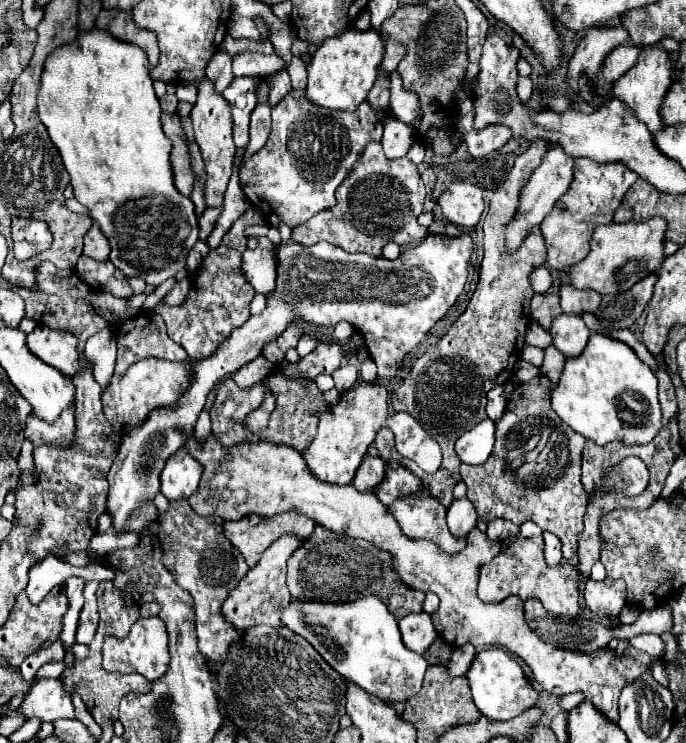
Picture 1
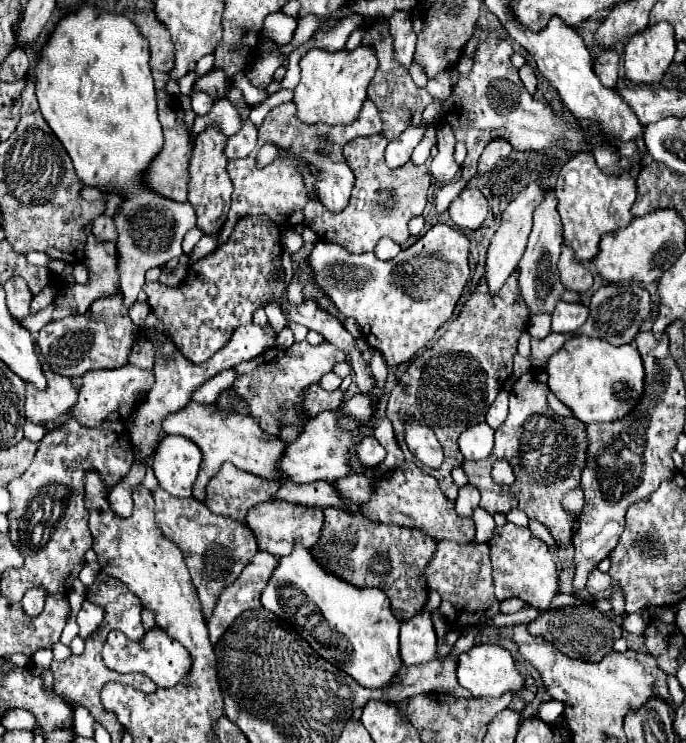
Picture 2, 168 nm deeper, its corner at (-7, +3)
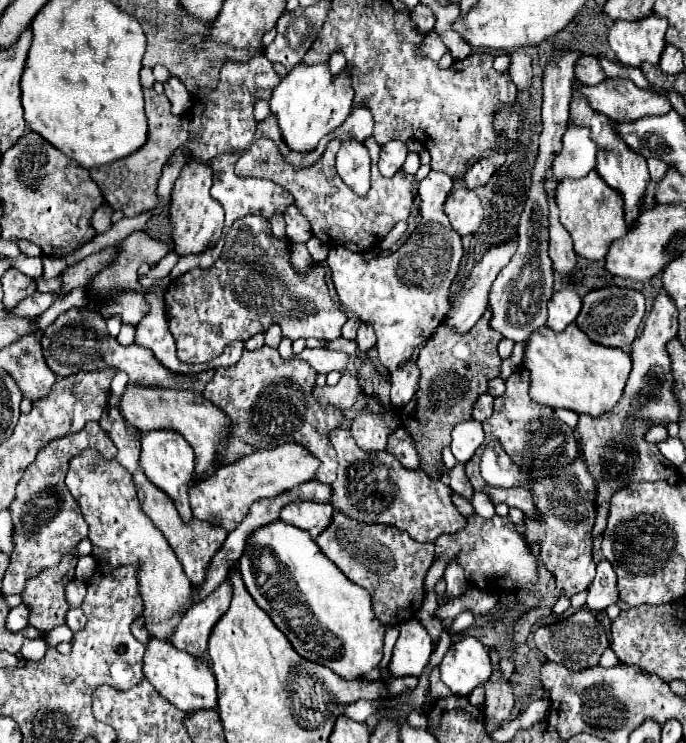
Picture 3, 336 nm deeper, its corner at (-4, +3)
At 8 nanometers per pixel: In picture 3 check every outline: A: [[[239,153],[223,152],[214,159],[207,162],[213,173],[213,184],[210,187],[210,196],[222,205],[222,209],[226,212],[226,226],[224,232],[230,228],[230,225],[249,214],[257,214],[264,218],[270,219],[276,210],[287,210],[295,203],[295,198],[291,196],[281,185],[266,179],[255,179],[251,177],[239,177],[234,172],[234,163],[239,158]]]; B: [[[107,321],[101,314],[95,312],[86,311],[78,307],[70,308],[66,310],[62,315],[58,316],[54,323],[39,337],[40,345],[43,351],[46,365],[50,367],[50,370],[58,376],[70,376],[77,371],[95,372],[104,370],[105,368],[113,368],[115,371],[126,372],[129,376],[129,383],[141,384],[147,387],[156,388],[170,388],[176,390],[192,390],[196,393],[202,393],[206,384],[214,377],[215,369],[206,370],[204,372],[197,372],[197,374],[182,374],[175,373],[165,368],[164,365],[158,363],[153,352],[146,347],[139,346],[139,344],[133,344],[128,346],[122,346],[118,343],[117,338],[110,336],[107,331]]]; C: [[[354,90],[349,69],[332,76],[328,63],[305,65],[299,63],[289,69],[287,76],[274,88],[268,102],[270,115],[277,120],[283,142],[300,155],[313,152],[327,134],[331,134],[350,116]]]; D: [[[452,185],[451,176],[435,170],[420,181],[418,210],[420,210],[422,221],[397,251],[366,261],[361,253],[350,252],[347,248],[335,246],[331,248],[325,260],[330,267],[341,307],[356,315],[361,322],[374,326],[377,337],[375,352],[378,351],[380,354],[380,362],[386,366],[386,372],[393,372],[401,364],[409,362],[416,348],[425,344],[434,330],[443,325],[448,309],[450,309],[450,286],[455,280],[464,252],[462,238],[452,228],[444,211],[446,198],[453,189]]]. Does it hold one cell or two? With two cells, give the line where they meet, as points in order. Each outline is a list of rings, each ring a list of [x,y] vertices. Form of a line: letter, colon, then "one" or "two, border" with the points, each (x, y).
A: one
B: one
C: one
D: one

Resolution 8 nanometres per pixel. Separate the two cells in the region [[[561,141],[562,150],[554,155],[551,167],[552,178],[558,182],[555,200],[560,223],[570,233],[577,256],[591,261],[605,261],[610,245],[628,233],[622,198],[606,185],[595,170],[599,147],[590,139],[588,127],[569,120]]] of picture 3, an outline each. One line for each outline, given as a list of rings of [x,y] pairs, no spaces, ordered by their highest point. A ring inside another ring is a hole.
[[[569,120],[561,141],[562,150],[554,155],[551,167],[556,182],[582,179],[595,170],[599,147],[590,139],[588,127]]]
[[[591,170],[582,179],[563,180],[555,190],[559,220],[572,237],[575,254],[591,261],[605,261],[610,245],[628,233],[620,194],[607,186],[596,170]]]

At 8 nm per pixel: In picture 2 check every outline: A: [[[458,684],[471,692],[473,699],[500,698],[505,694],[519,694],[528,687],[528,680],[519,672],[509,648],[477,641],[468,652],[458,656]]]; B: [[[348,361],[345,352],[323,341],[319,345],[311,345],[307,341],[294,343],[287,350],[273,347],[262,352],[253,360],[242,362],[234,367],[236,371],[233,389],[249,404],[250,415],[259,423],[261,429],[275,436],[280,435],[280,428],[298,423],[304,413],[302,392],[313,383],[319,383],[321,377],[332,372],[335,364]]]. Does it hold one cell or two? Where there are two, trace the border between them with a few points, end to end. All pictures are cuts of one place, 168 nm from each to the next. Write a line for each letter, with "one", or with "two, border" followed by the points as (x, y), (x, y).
A: one
B: one

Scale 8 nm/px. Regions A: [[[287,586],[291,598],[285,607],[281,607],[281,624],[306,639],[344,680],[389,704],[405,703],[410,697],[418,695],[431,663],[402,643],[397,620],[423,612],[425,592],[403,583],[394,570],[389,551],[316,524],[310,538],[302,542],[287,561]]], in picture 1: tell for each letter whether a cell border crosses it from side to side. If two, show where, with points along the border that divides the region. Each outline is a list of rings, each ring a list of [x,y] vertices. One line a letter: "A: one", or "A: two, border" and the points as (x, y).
A: two, border (291, 598), (345, 602), (374, 594), (397, 619)

